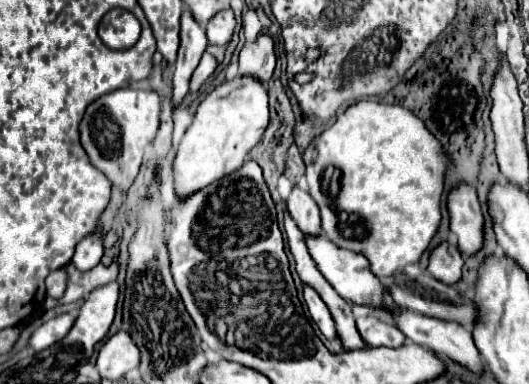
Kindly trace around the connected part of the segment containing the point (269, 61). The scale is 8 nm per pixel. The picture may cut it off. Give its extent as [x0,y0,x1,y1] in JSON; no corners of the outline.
[239,34,275,84]

